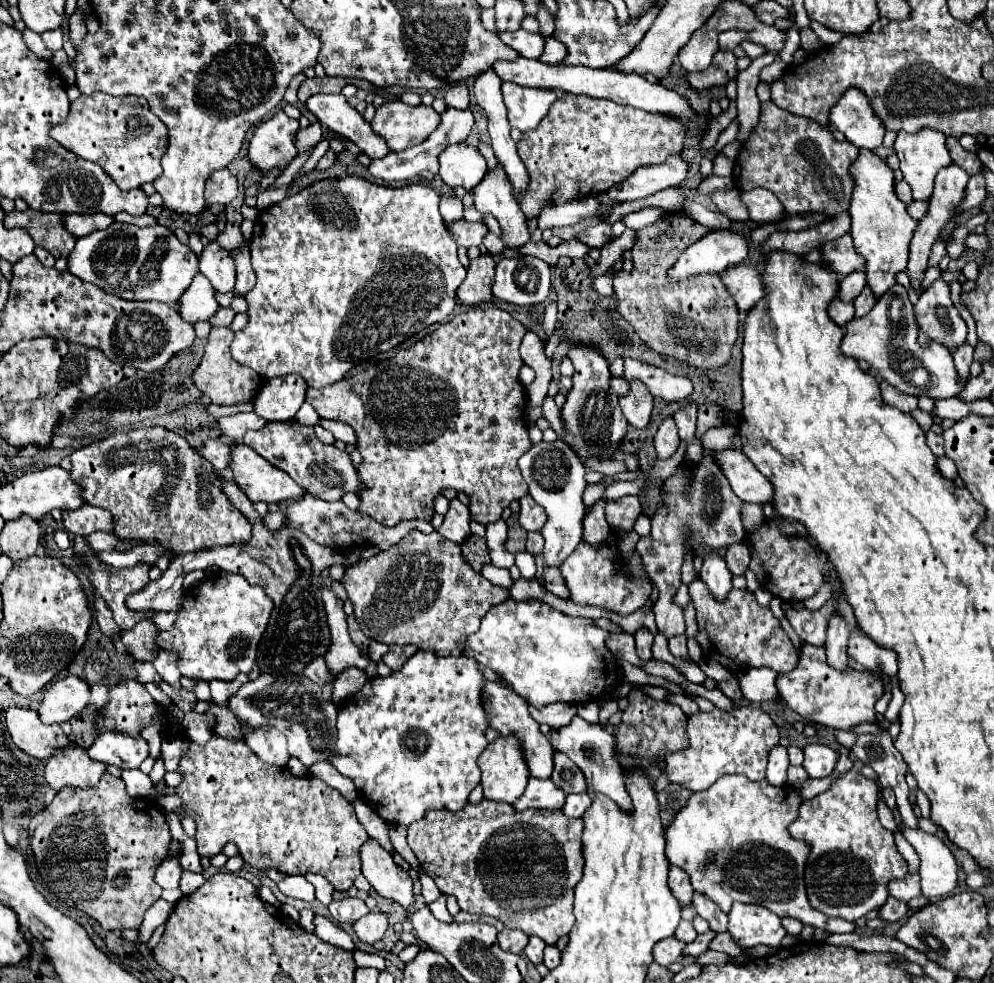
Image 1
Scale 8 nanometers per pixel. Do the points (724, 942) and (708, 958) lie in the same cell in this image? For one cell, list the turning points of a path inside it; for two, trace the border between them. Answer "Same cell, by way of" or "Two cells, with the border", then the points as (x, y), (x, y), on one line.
Two cells, with the border (709, 949), (718, 952), (723, 952), (724, 954), (730, 955), (731, 957)

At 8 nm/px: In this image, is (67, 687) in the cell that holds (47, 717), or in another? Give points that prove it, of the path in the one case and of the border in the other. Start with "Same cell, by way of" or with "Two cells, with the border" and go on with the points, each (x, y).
Same cell, by way of (58, 703)

